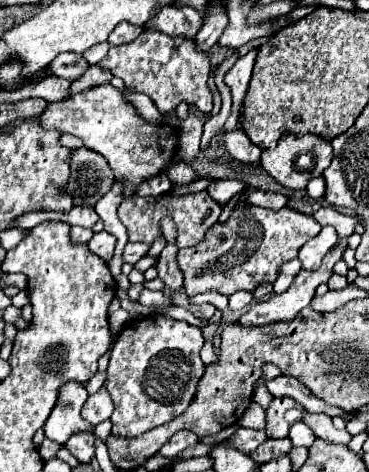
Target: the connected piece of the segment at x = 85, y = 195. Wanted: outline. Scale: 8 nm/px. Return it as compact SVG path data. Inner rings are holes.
M86 147L72 149L66 193L72 195L74 205L94 207L112 189L112 183L110 165L100 153Z

